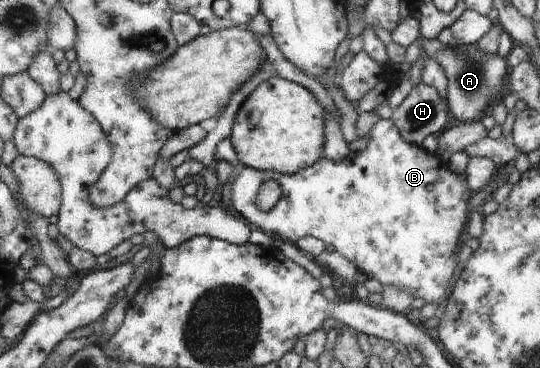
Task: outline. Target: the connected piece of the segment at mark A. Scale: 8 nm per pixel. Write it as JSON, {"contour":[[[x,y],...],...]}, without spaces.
{"contour":[[[425,38],[423,46],[424,55],[436,60],[444,70],[447,77],[447,93],[445,102],[447,109],[460,121],[461,124],[471,124],[481,121],[484,113],[489,112],[494,104],[496,91],[502,89],[506,75],[510,73],[506,57],[480,51],[477,43],[463,45],[463,48],[454,48],[444,44],[438,38]]]}

